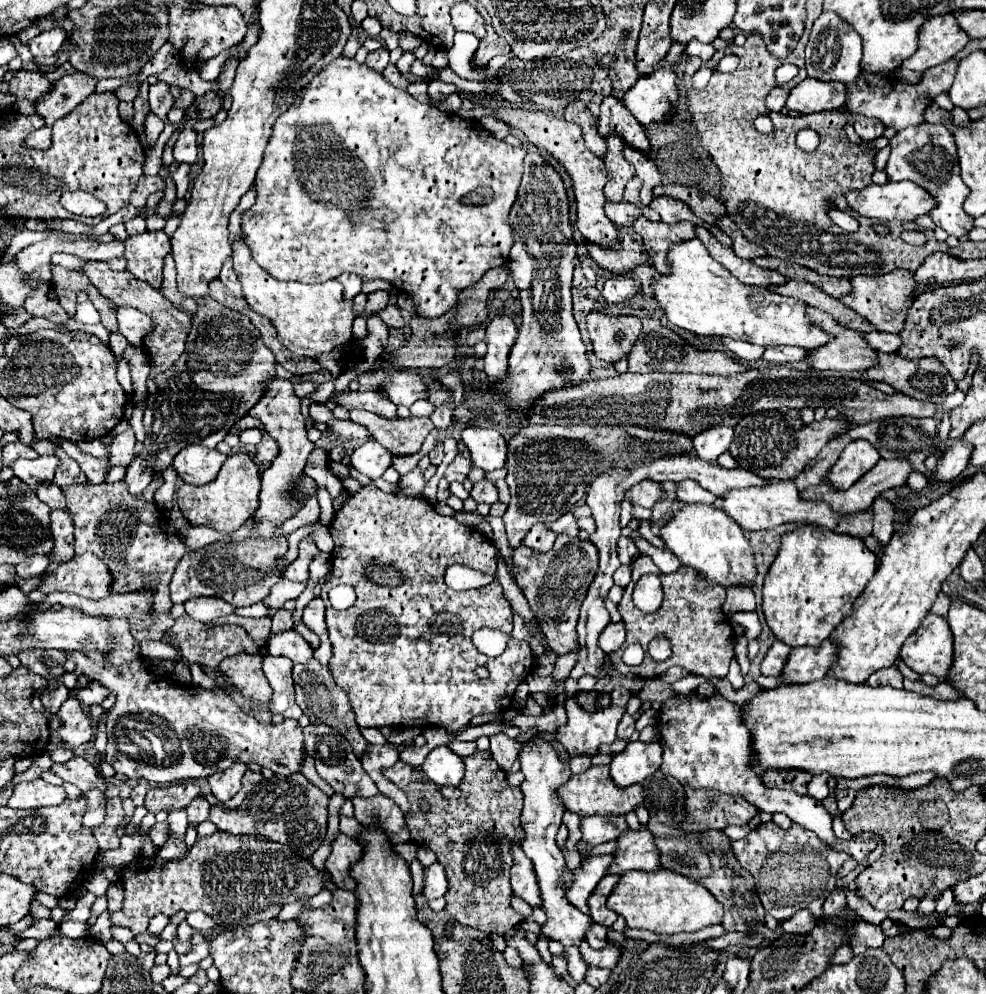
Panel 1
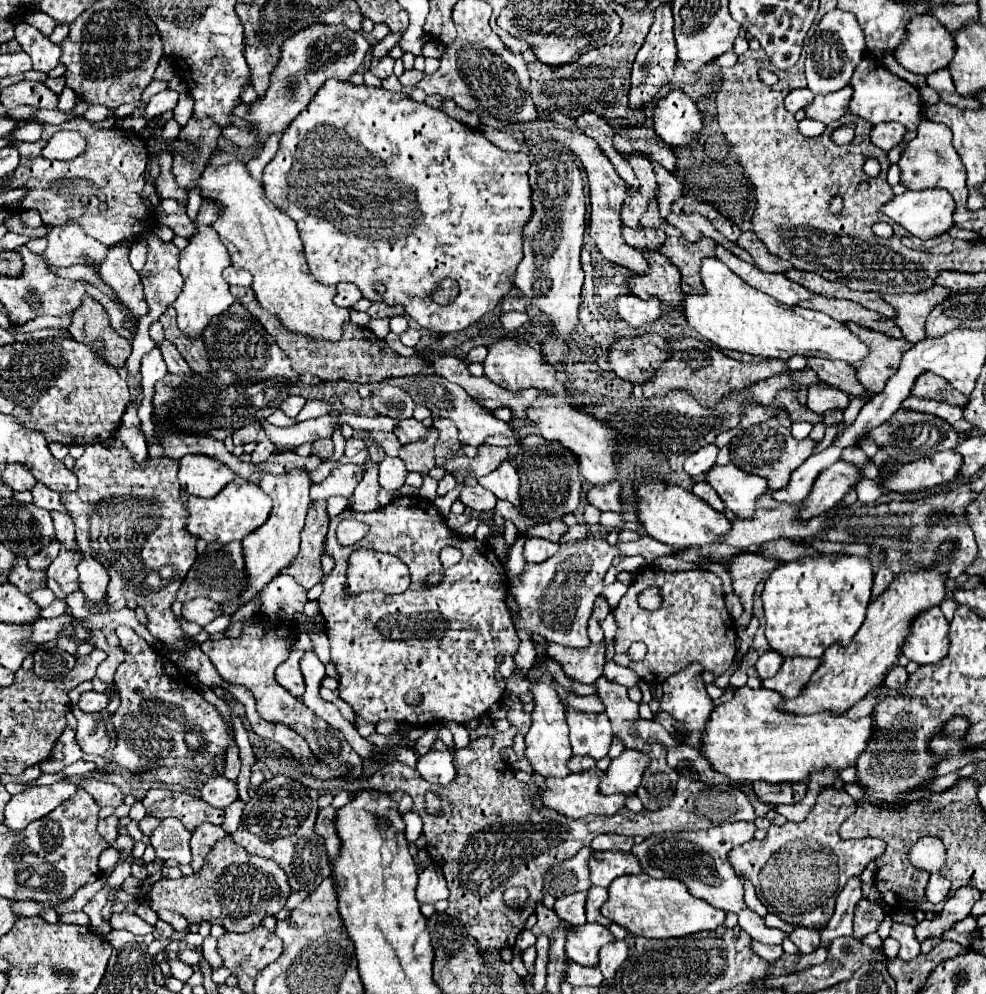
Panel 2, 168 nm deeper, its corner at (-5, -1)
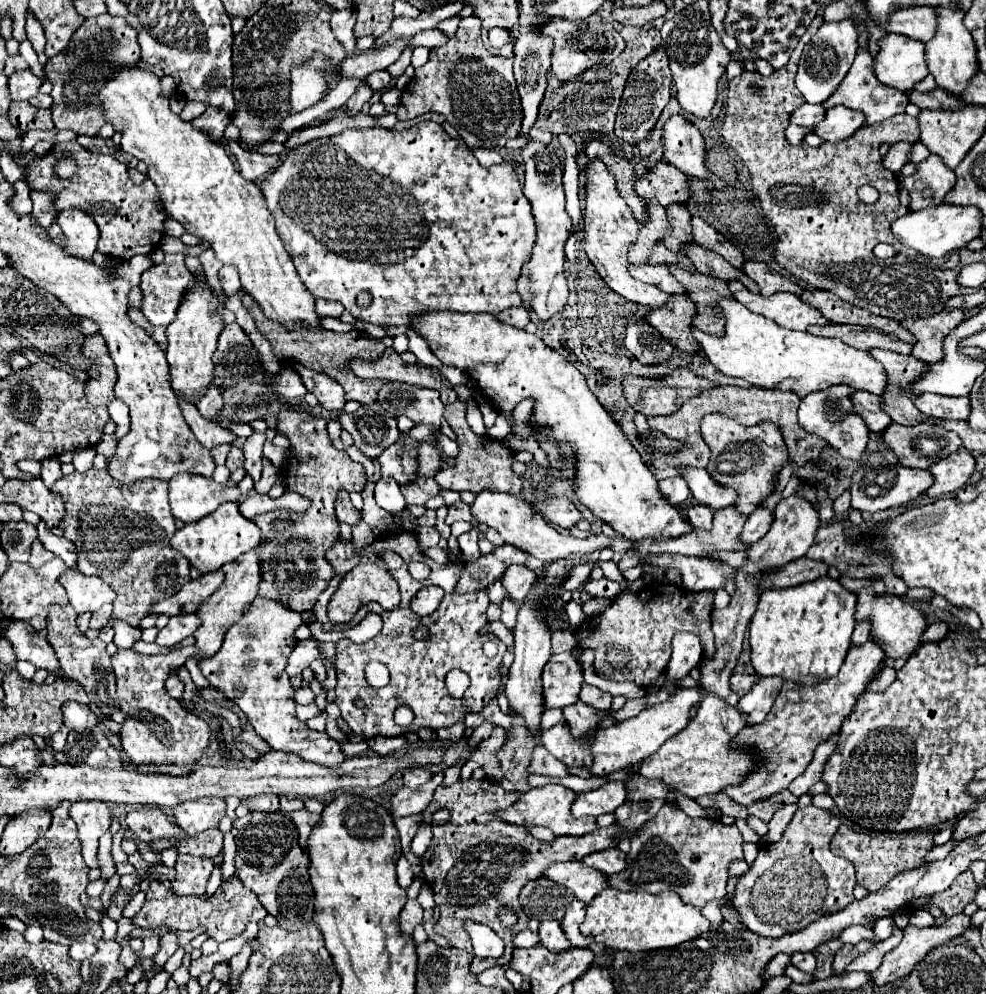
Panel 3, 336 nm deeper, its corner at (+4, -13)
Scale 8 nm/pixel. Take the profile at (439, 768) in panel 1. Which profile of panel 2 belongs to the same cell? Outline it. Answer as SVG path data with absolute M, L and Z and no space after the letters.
M431 749L427 755L417 759L417 771L425 781L433 785L449 785L457 777L451 751Z

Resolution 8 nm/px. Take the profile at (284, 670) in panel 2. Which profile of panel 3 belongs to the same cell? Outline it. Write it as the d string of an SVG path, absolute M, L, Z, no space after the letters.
M310 637L306 641L300 641L296 645L296 649L292 651L290 659L288 659L288 675L292 679L292 687L298 689L300 683L302 683L302 671L306 667L310 667L312 661L316 659L324 659L324 651L318 647L318 639L316 637Z

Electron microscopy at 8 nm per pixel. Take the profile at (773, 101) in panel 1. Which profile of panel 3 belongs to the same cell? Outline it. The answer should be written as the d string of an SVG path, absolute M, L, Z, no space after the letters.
M804 103L800 109L796 109L796 113L792 113L792 123L800 125L800 127L814 127L818 125L826 115L826 109L822 105L808 105Z

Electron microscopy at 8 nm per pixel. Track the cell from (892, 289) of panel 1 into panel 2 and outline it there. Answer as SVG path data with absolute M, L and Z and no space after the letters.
M933 285L921 293L881 293L881 297L895 309L895 325L901 329L903 337L909 343L917 343L925 339L925 317L933 305L939 305L949 295L949 289Z

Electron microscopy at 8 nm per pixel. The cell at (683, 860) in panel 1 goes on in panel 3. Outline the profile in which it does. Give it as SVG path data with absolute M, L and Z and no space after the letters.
M664 805L656 817L646 821L634 833L630 843L632 843L632 849L626 855L626 869L620 875L608 877L608 887L614 887L618 891L648 891L648 893L674 891L680 895L684 903L690 903L696 909L702 909L706 901L720 899L726 895L730 863L734 861L734 857L744 857L742 835L736 825L724 825L720 821L710 821L710 819L692 819L676 805Z

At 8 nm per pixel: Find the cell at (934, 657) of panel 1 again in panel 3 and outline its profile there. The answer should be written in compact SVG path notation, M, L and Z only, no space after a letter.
M860 589L856 593L856 621L870 621L870 639L880 643L884 653L892 659L910 657L920 647L920 637L926 631L926 619L924 615L912 607L910 601L896 601L894 595L876 595L874 589Z

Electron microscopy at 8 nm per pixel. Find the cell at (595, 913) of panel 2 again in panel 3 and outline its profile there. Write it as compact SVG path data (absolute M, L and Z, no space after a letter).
M574 899L572 905L568 907L562 923L560 923L566 939L570 941L570 947L588 947L588 945L592 943L592 941L588 941L588 939L580 933L580 929L578 929L580 923L584 921L584 915L586 915L586 905L584 905L582 901Z

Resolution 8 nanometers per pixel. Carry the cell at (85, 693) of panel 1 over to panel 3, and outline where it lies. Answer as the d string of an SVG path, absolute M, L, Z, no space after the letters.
M76 701L64 703L62 715L64 715L64 725L70 731L84 731L84 729L92 729L96 725L96 717L88 709L88 705L82 705L82 703L76 703Z

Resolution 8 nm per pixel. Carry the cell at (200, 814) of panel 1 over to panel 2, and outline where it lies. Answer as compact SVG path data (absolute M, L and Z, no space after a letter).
M209 821L201 823L195 831L193 831L193 837L191 837L191 853L193 853L193 869L201 869L203 861L205 861L205 855L207 851L213 847L213 843L217 839L225 837L225 831L221 829L221 825L213 825Z

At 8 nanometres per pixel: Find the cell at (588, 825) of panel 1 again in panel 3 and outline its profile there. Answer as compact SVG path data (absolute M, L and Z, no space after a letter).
M610 847L610 849L604 849L604 851L598 851L598 853L584 857L582 863L602 871L604 875L614 875L614 873L624 871L624 867L626 867L624 859L626 859L626 855L618 847Z

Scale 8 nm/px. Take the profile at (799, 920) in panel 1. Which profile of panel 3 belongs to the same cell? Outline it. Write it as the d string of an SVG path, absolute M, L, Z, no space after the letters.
M794 953L792 957L792 965L798 967L804 973L814 973L816 971L816 959L812 953Z

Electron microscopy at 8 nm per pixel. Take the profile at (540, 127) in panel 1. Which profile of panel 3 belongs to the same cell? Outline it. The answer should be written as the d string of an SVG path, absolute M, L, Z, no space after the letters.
M592 161L588 171L588 185L586 185L586 209L584 209L584 249L590 259L590 263L596 267L598 275L604 279L604 283L618 295L622 295L628 301L658 309L668 303L670 295L646 285L642 281L632 279L628 271L628 249L638 241L638 223L626 205L626 201L620 197L612 175L602 165L602 161Z

